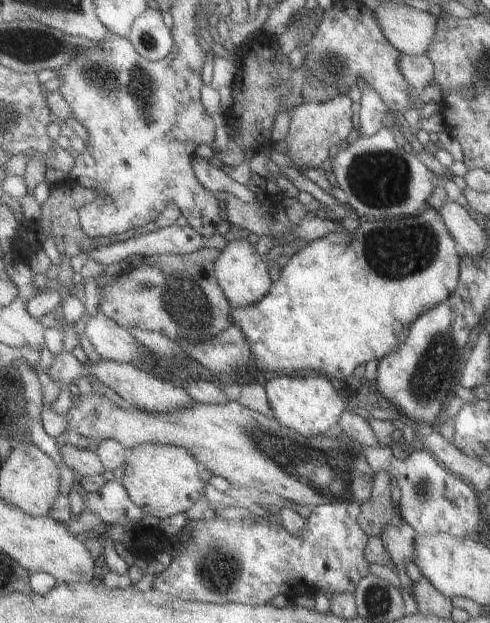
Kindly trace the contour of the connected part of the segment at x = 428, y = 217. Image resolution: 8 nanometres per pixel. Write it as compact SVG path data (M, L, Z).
M426 206L415 216L384 221L364 221L359 224L357 231L353 233L346 231L343 234L328 234L317 240L308 241L301 250L288 258L287 264L279 270L279 278L272 280L273 284L271 284L269 292L261 300L257 300L251 306L242 306L241 308L231 306L229 316L231 316L231 322L234 326L237 326L241 330L241 334L245 336L245 342L250 346L251 364L253 364L255 371L275 371L279 374L285 374L286 372L317 373L331 380L341 380L351 376L360 365L367 364L369 360L381 360L389 352L393 352L397 346L401 346L405 342L409 326L425 310L431 310L439 302L445 302L446 298L449 298L449 294L453 294L457 290L459 274L461 274L461 254L457 252L455 240L451 238L449 230L445 228L445 222L437 214L437 210Z

